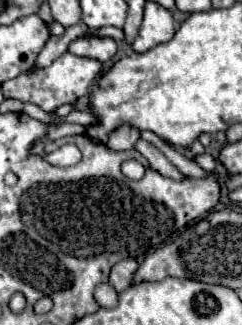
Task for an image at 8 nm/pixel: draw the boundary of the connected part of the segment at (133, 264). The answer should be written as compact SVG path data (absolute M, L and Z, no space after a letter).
M123 259L111 269L111 287L115 291L125 291L133 283L133 275L137 271L137 261L135 259Z

